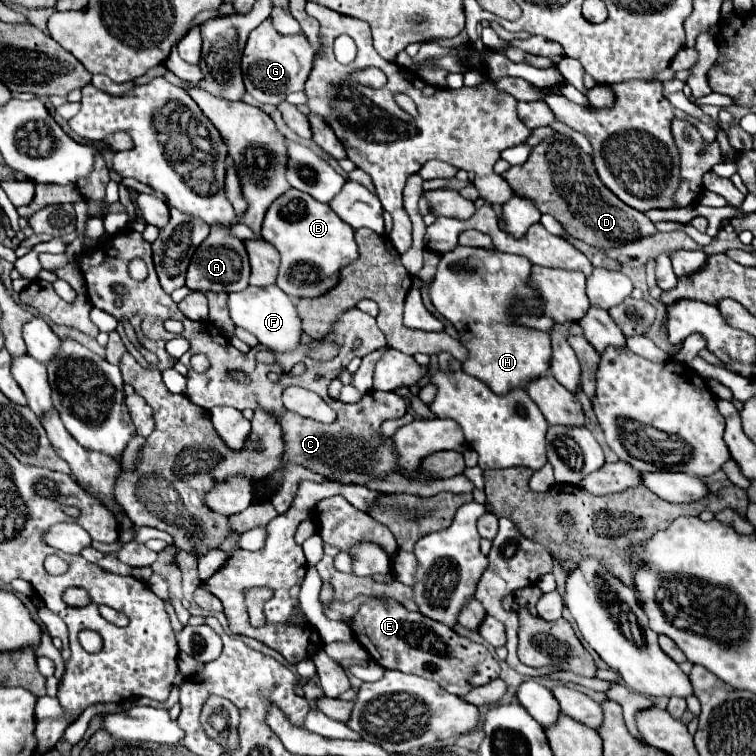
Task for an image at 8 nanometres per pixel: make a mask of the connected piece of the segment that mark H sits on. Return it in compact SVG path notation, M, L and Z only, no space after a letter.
M459 245L453 253L441 255L435 279L429 287L435 309L453 323L459 333L459 341L469 351L463 371L481 379L493 393L499 395L549 371L549 333L517 323L515 305L523 305L529 315L543 315L539 309L541 299L529 287L529 277L531 263L525 257L507 255L501 251L485 253L485 249L469 249Z

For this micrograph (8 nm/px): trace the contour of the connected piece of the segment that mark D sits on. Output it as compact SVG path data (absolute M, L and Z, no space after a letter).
M561 133L545 137L531 149L529 159L523 165L511 167L503 173L503 177L513 193L533 199L541 213L553 215L563 225L567 235L593 247L607 249L657 231L641 211L635 211L621 199L613 197L613 193L601 183L591 159L587 159L573 139Z

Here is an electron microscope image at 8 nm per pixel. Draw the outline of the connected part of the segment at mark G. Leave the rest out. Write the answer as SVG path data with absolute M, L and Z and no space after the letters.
M271 19L263 21L247 41L247 47L243 51L243 81L249 95L253 95L261 103L273 103L283 101L287 93L291 91L303 91L303 85L309 77L309 69L313 65L313 47L309 45L307 37L303 35L281 35L273 29Z

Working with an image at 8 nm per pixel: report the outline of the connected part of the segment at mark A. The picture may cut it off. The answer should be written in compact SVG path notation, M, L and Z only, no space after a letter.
M211 225L209 237L199 245L187 269L187 287L199 291L243 291L249 285L249 257L241 239L231 235L229 225Z

